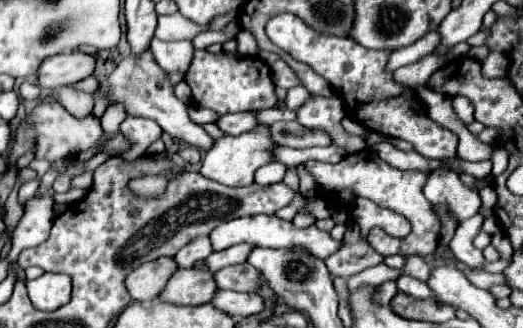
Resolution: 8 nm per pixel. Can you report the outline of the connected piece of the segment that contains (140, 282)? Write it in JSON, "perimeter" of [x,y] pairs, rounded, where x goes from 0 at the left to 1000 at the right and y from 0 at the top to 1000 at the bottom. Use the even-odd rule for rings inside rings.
{"perimeter":[[[302,787],[298,799],[275,799],[241,841],[241,884],[260,921],[287,921],[310,890],[321,860],[321,841],[333,823],[333,787]]]}

